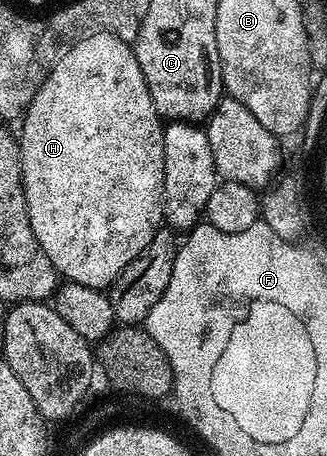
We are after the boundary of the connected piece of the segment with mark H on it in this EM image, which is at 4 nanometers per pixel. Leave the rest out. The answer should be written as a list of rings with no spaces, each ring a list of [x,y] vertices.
[[[96,32],[94,36],[84,36],[57,61],[49,72],[49,77],[39,86],[31,106],[25,111],[20,121],[19,143],[21,146],[21,173],[25,187],[27,214],[31,222],[31,230],[47,258],[66,281],[79,286],[108,289],[123,274],[123,270],[143,250],[149,248],[151,238],[162,231],[165,214],[165,195],[163,194],[163,162],[165,161],[165,130],[161,116],[155,110],[155,102],[151,102],[151,90],[147,90],[147,82],[143,78],[143,70],[139,70],[139,62],[135,58],[132,47],[117,36]]]

